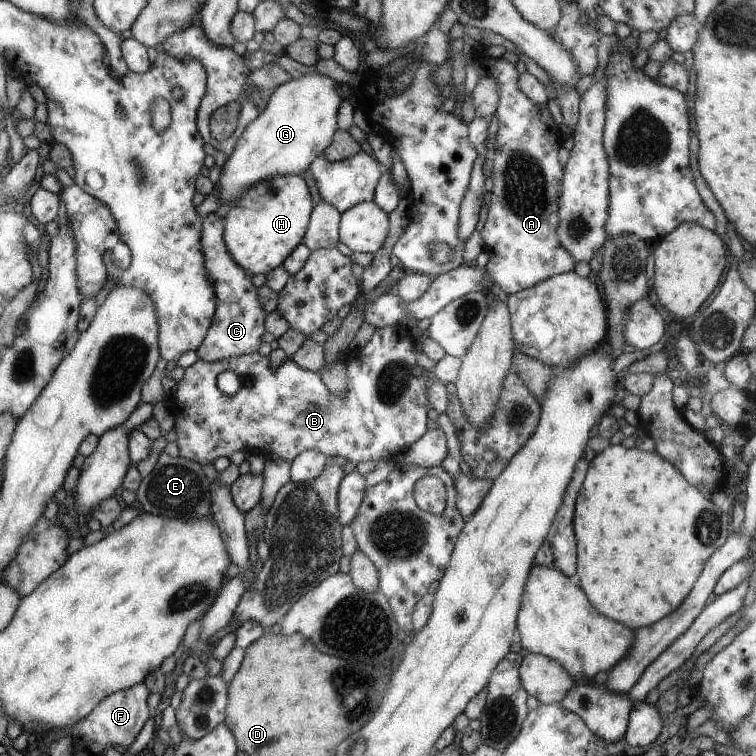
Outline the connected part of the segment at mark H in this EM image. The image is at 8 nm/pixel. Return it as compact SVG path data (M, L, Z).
M275 174L250 185L222 214L222 242L233 260L249 276L269 273L288 258L301 242L309 214L311 198L301 176Z

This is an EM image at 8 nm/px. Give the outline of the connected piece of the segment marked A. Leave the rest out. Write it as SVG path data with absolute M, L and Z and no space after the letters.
M483 53L475 59L479 80L491 78L497 86L498 100L492 116L497 120L497 132L490 138L495 139L493 146L493 164L491 166L491 196L489 196L489 208L487 208L487 220L481 228L483 239L483 251L488 260L483 268L496 293L507 297L512 293L527 289L545 281L547 278L573 271L573 260L567 251L559 245L555 235L555 226L558 226L557 194L561 190L561 166L557 162L557 152L561 144L559 128L555 126L551 112L547 104L536 104L520 90L517 83L517 70L513 64L509 64L503 58L489 58Z

